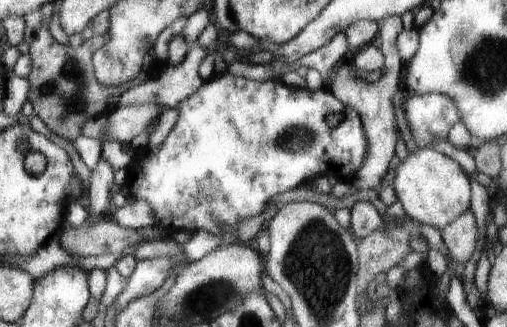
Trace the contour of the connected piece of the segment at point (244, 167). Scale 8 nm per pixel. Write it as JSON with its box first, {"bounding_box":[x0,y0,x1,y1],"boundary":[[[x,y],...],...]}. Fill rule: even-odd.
{"bounding_box":[127,72,370,245],"boundary":[[[225,72],[216,78],[205,80],[205,83],[192,96],[178,104],[177,110],[179,111],[177,122],[163,141],[156,155],[149,157],[144,153],[137,154],[137,157],[127,167],[127,169],[131,170],[131,173],[127,173],[129,176],[127,184],[135,191],[137,200],[145,200],[150,203],[156,215],[157,224],[166,227],[169,232],[188,231],[194,233],[208,231],[213,235],[220,235],[223,245],[237,243],[234,235],[234,227],[237,222],[253,217],[253,215],[259,215],[265,209],[269,197],[273,197],[277,193],[283,193],[283,191],[289,191],[289,189],[295,189],[297,185],[301,185],[305,181],[311,183],[311,179],[315,179],[319,175],[325,175],[335,167],[345,167],[351,161],[353,161],[353,173],[355,173],[357,169],[362,168],[366,155],[370,152],[370,142],[363,127],[362,118],[354,109],[343,105],[343,102],[339,101],[327,87],[322,87],[316,91],[307,91],[307,87],[295,88],[281,85],[279,79],[268,79],[260,82],[245,79],[241,76],[233,76]],[[225,227],[228,227],[230,231],[226,232]]]}

